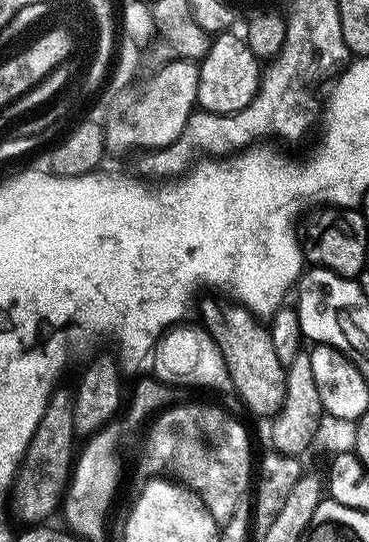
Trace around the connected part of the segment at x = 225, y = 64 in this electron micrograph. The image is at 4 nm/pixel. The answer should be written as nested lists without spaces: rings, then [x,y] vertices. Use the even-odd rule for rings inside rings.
[[[223,32],[213,39],[210,50],[201,59],[197,105],[210,114],[235,114],[258,95],[259,81],[260,60],[248,48],[245,37]]]

